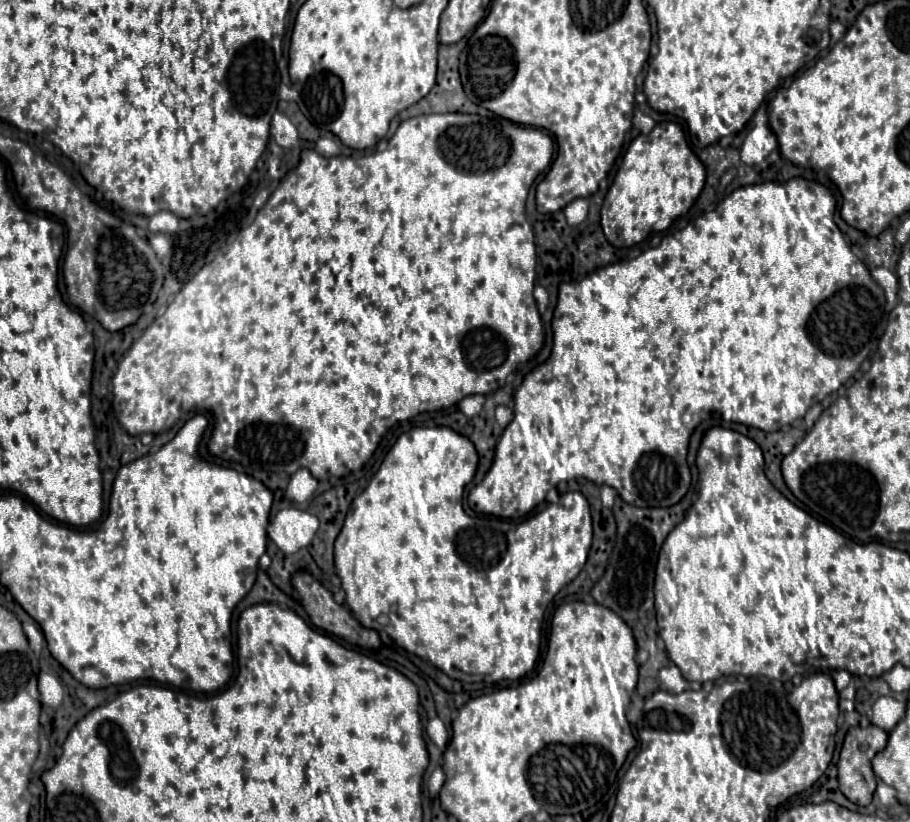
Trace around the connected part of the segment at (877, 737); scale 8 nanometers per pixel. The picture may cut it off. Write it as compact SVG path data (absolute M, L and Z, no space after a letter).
M867 725L867 727L851 727L845 735L843 747L841 747L841 755L839 755L839 787L841 793L855 805L869 805L877 787L873 769L871 769L871 761L877 753L881 753L887 747L887 739L889 735L885 731L879 731L879 727L875 725Z

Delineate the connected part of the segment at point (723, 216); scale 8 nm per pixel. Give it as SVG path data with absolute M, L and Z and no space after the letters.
M789 179L785 183L759 183L759 185L747 185L747 187L739 187L735 189L733 193L729 193L723 201L719 201L717 209L715 211L709 211L709 213L703 213L701 217L697 217L693 223L689 223L683 231L675 233L675 235L667 235L663 237L663 241L653 247L653 249L647 249L645 253L641 253L639 257L631 259L631 261L623 261L623 263L615 263L615 265L609 265L609 267L603 267L591 275L587 275L585 279L577 281L577 283L561 283L559 287L559 301L557 301L557 307L555 307L555 313L553 313L553 331L555 331L555 337L553 337L553 353L549 357L547 363L535 367L525 379L523 379L523 385L517 389L515 393L515 417L513 421L507 425L507 429L503 431L499 443L497 443L497 449L495 449L495 461L489 469L489 473L485 475L485 479L475 485L469 493L469 507L477 513L489 513L489 515L497 515L497 517L505 517L505 519L521 519L525 517L527 513L531 513L539 503L545 501L547 493L557 487L557 483L561 481L571 481L578 477L585 477L597 485L609 485L613 489L617 489L619 497L629 503L629 505L635 505L635 507L673 507L677 505L685 493L689 491L689 485L691 485L691 471L689 471L689 465L687 465L687 447L689 447L689 439L693 435L693 431L705 421L711 417L711 413L717 413L721 415L723 421L727 423L743 423L747 427L755 427L755 429L761 429L761 431L779 431L783 425L791 425L793 421L797 419L803 419L807 409L813 407L815 403L821 403L827 395L835 393L841 385L845 385L853 375L855 371L861 367L861 363L871 355L873 347L877 347L879 339L883 337L883 331L885 331L885 325L887 325L887 311L885 311L885 293L883 289L873 281L871 273L867 271L867 267L855 257L855 253L849 249L843 233L839 231L839 227L835 225L833 221L833 215L835 215L835 197L833 193L819 185L819 183L811 183L807 179Z

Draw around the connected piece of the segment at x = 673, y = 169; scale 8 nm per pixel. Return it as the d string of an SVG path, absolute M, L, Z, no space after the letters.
M659 123L649 135L639 135L627 149L615 181L605 195L601 209L601 227L613 247L631 247L647 239L655 231L665 231L677 217L685 215L705 185L705 167L699 157L689 149L685 133L679 123Z

